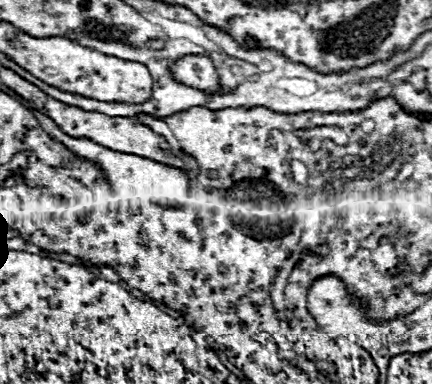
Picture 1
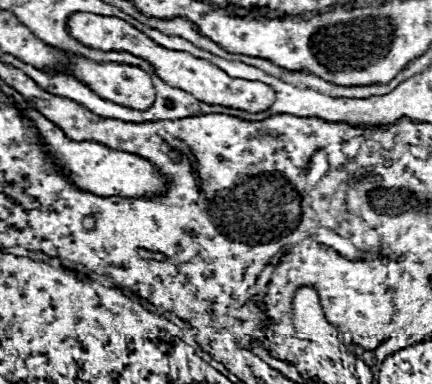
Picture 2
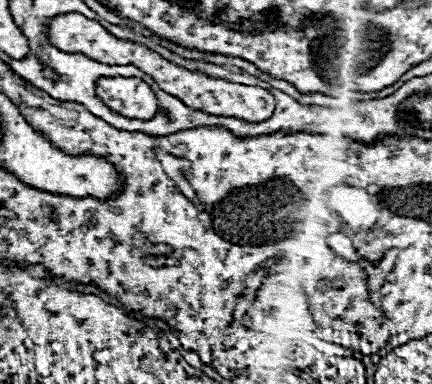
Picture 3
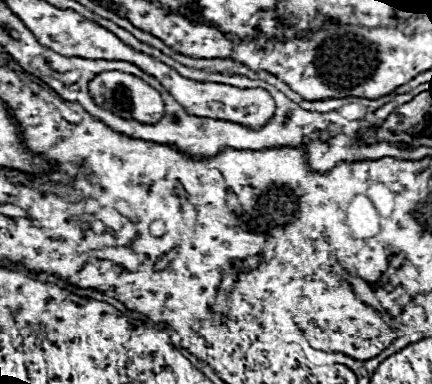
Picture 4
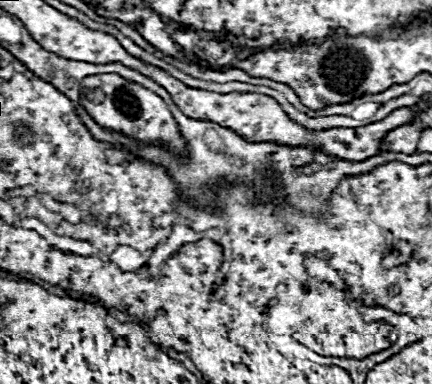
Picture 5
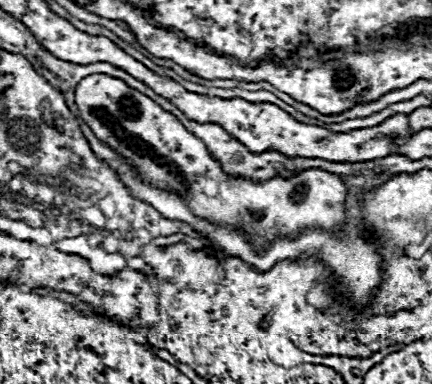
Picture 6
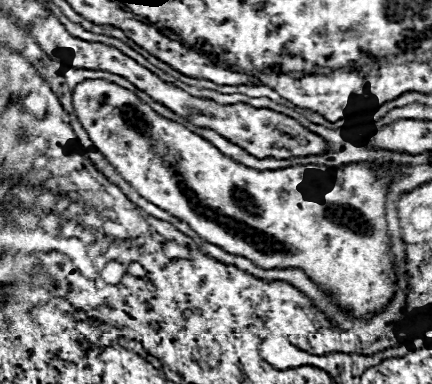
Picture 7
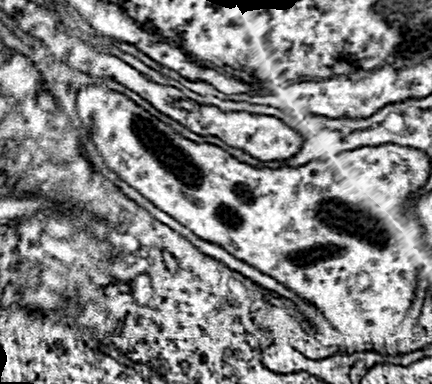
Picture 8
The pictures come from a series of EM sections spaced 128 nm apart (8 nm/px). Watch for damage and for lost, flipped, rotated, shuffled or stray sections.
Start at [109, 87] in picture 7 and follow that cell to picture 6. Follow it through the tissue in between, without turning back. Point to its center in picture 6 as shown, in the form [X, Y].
[153, 138]

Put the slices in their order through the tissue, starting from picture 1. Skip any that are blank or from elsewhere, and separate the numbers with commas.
1, 2, 3, 4, 5, 6, 7, 8

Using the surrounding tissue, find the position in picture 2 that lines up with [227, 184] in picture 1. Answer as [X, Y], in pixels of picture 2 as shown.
[231, 184]

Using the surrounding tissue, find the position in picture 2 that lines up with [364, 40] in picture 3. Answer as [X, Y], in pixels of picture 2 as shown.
[366, 45]

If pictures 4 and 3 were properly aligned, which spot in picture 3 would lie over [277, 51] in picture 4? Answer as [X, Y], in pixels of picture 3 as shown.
[276, 55]

